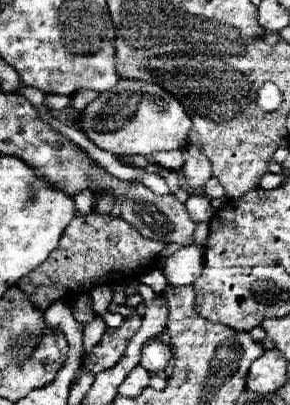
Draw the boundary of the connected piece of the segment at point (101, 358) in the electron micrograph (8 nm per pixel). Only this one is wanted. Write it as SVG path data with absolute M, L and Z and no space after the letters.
M132 316L132 318L124 320L120 328L108 328L106 334L102 336L100 344L94 348L88 362L84 364L84 372L98 374L102 370L112 368L122 358L128 340L138 332L140 324L142 324L142 318Z

